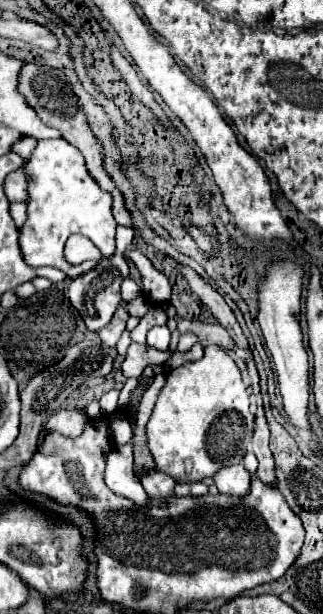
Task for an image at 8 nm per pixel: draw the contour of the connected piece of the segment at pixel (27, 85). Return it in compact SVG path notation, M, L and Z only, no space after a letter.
M25 64L19 72L19 84L17 84L17 92L27 100L27 104L37 110L37 116L41 118L41 122L45 122L47 126L51 128L57 128L61 130L63 138L77 146L81 150L81 154L85 156L85 162L87 162L87 168L89 168L89 174L95 178L95 182L101 186L101 190L109 192L113 196L113 218L117 224L121 226L131 226L131 216L129 212L125 210L123 206L123 196L121 192L115 188L115 184L111 182L111 178L107 176L107 172L103 170L103 154L101 154L101 146L99 142L93 138L91 134L91 128L85 120L85 112L83 108L79 106L77 102L77 96L73 94L65 74L61 70L55 70L55 68L47 68L47 66L33 66L33 64Z

